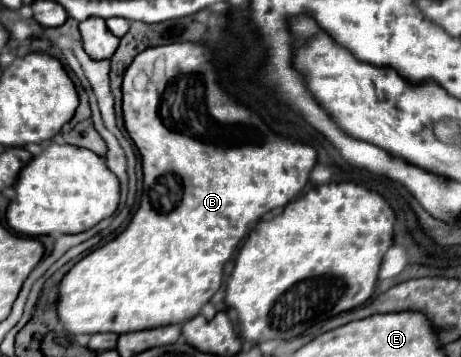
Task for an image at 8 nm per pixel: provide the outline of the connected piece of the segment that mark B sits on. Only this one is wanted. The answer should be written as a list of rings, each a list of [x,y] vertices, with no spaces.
[[[184,42],[184,44],[168,44],[168,46],[156,46],[156,48],[144,50],[142,54],[138,54],[138,58],[134,58],[134,62],[126,70],[122,94],[124,94],[124,102],[122,102],[124,128],[142,156],[144,194],[140,200],[140,208],[134,212],[130,224],[114,240],[110,240],[108,244],[92,250],[88,256],[78,260],[64,274],[64,278],[58,284],[58,300],[56,300],[58,318],[64,324],[66,332],[74,334],[74,336],[76,334],[98,334],[98,332],[126,334],[126,332],[138,332],[138,330],[152,330],[152,328],[160,328],[160,326],[182,324],[182,322],[198,316],[202,306],[222,286],[222,268],[224,268],[226,260],[232,256],[236,244],[246,236],[248,224],[256,222],[260,216],[268,214],[274,208],[286,206],[306,186],[308,176],[310,176],[312,168],[316,166],[316,150],[312,146],[304,146],[300,142],[278,138],[260,122],[260,118],[256,114],[244,110],[226,92],[222,92],[222,88],[216,84],[216,72],[212,70],[212,66],[208,62],[208,50],[202,46]]]

